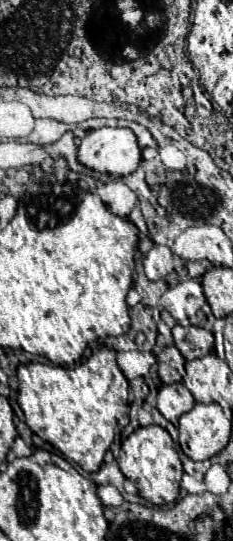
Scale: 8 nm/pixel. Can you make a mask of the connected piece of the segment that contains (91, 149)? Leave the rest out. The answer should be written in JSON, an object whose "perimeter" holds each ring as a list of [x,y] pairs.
{"perimeter":[[[101,127],[79,143],[79,161],[89,169],[125,177],[141,163],[141,147],[129,127]]]}

